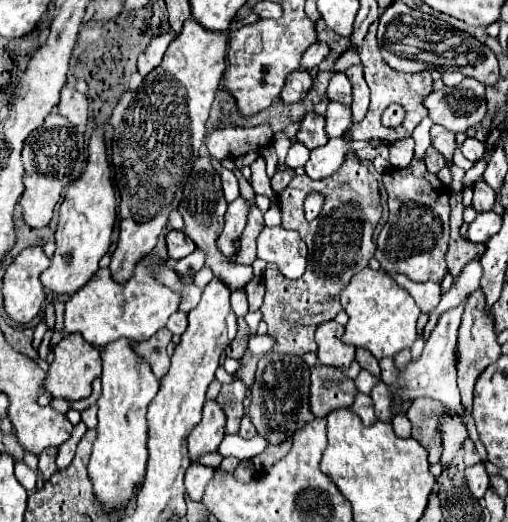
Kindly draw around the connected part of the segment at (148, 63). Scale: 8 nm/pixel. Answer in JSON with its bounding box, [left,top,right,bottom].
[138,31,176,77]

